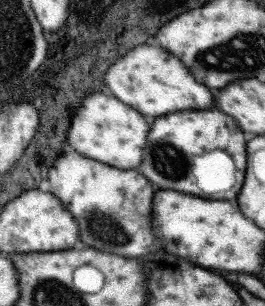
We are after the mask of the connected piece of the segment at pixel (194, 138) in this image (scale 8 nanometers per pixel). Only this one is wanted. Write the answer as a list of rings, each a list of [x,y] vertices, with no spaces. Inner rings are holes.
[[[191,110],[191,112],[175,112],[175,114],[159,116],[149,126],[147,140],[145,140],[145,146],[143,146],[143,158],[141,158],[141,164],[139,164],[139,168],[141,168],[140,173],[153,186],[157,186],[157,189],[163,188],[163,190],[177,190],[177,192],[187,192],[187,194],[195,194],[195,196],[207,196],[207,194],[203,194],[195,186],[195,178],[189,178],[189,158],[193,154],[201,154],[201,152],[207,152],[213,149],[223,150],[233,161],[235,182],[233,182],[233,187],[213,196],[219,196],[223,200],[235,198],[244,179],[245,160],[247,160],[245,141],[247,137],[248,135],[238,128],[236,122],[229,115],[223,116],[223,112],[217,112],[217,110]]]

